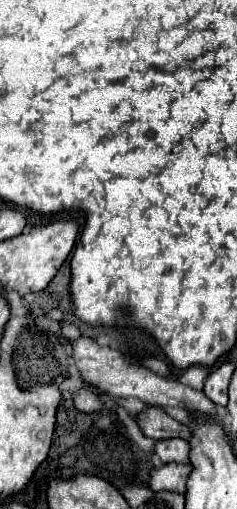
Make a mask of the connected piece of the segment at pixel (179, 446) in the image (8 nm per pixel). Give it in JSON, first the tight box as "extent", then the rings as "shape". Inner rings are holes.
{"extent":[155,439,191,463],"shape":[[[161,439],[155,443],[155,453],[163,463],[189,463],[191,443],[185,439]]]}

